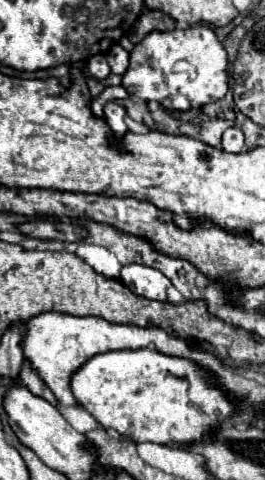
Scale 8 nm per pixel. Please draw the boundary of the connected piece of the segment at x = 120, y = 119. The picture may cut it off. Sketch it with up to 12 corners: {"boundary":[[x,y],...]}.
{"boundary":[[104,105],[104,119],[116,137],[128,131],[124,107]]}

